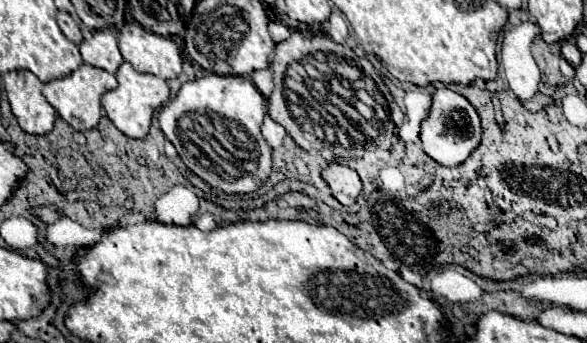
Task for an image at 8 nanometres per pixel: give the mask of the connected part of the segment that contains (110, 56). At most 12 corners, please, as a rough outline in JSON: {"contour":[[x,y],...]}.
{"contour":[[111,29],[83,39],[85,63],[115,73],[123,63]]}

